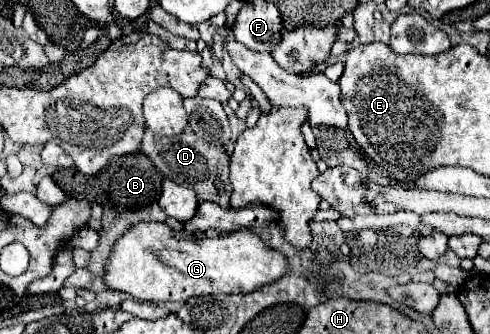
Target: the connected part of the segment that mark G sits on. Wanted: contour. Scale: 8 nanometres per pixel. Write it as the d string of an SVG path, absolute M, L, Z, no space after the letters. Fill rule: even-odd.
M139 223L115 243L107 261L105 283L111 289L133 295L137 301L159 305L203 295L245 295L279 281L287 269L287 257L267 247L249 229L215 239L197 239L185 231L173 231L165 223Z

